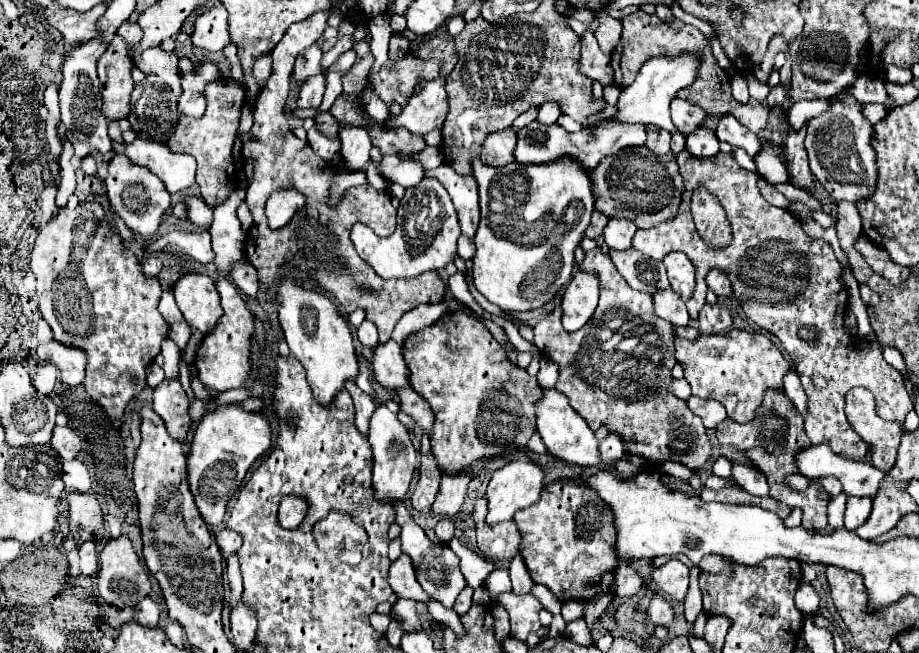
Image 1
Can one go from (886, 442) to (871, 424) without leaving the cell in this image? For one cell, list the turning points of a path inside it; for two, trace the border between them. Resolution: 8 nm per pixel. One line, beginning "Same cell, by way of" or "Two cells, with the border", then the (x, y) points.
Same cell, by way of (881, 433)

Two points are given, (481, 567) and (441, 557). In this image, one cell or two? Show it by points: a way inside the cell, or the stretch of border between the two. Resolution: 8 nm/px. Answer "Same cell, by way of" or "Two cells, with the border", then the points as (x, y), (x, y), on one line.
Two cells, with the border (447, 546), (459, 557), (460, 569), (463, 573), (463, 578), (465, 578), (465, 580), (467, 581), (467, 585)

